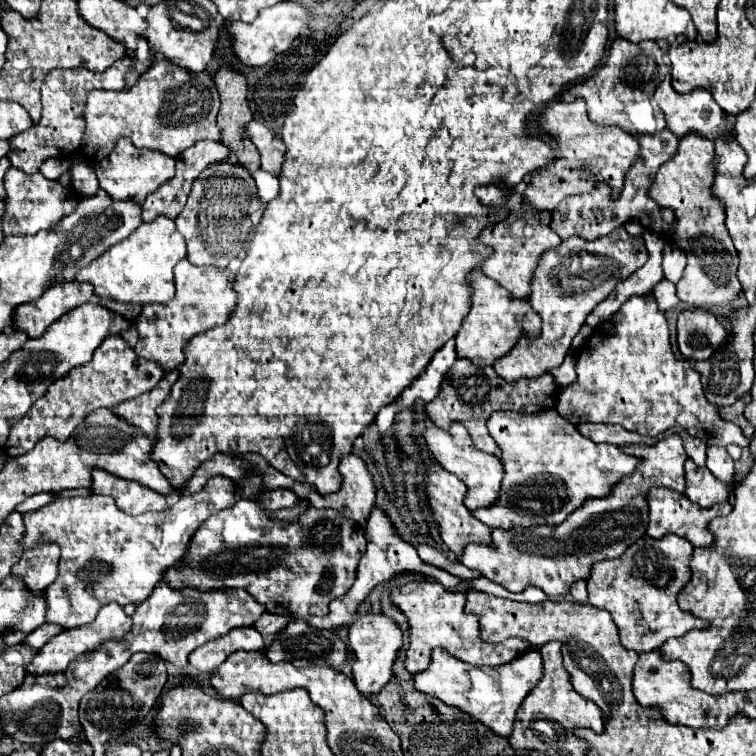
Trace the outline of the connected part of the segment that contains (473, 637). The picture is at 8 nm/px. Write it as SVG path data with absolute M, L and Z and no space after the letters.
M429 580L407 582L405 586L395 588L391 592L391 600L409 618L411 646L407 650L405 666L413 674L423 672L423 668L427 668L427 664L431 664L431 650L437 646L445 648L449 654L453 654L453 656L457 656L473 666L503 666L503 664L517 660L521 654L525 654L529 650L527 640L509 638L509 640L499 642L499 644L487 644L485 640L481 640L479 616L465 612L467 594L447 590L439 582L429 582Z

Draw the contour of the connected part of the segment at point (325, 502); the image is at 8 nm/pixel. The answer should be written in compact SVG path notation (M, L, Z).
M349 454L341 460L339 472L343 476L343 484L335 494L321 496L311 486L301 486L303 494L301 490L297 490L297 494L309 500L309 504L315 508L339 510L345 518L355 522L367 520L377 500L377 486L373 474L367 470L367 464L355 454Z

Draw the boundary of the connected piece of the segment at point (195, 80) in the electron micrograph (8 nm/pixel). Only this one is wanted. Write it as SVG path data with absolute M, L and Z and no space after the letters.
M167 60L153 64L137 84L121 90L91 90L85 106L87 130L81 140L81 154L87 160L107 158L119 138L131 138L137 148L161 150L169 156L179 156L185 148L199 140L221 140L217 126L219 94L209 72L187 72Z

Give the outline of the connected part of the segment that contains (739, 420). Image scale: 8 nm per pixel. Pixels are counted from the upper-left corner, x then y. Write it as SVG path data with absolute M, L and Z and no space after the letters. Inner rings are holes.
M739 398L733 406L719 408L719 414L721 414L721 418L725 418L725 420L729 420L729 422L735 422L735 424L743 430L743 434L745 434L747 438L751 438L753 426L743 418L743 398Z

